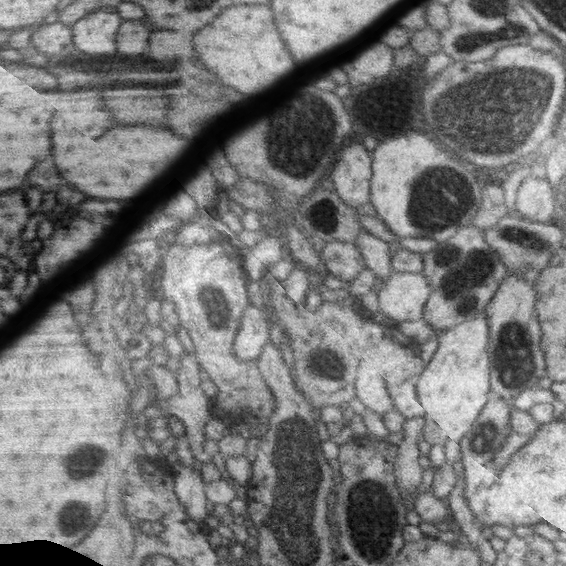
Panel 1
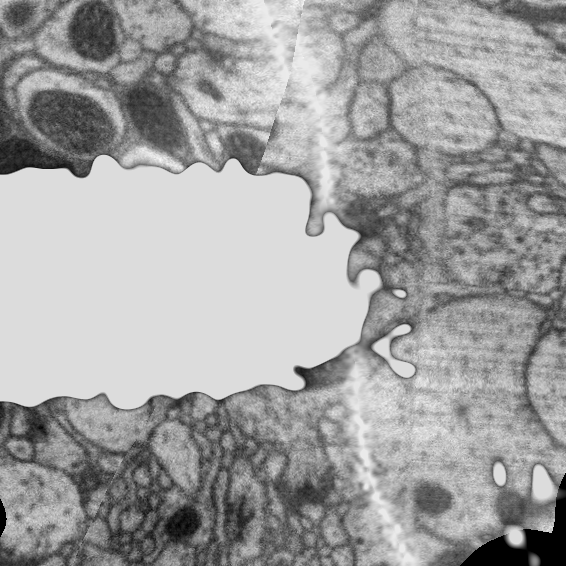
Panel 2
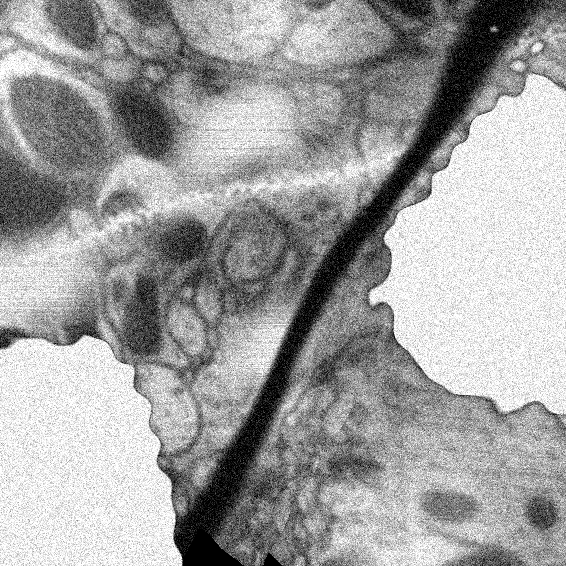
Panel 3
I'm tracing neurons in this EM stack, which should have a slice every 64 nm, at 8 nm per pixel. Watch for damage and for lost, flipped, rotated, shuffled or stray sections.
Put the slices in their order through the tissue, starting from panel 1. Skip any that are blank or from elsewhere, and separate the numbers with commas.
1, 3, 2

